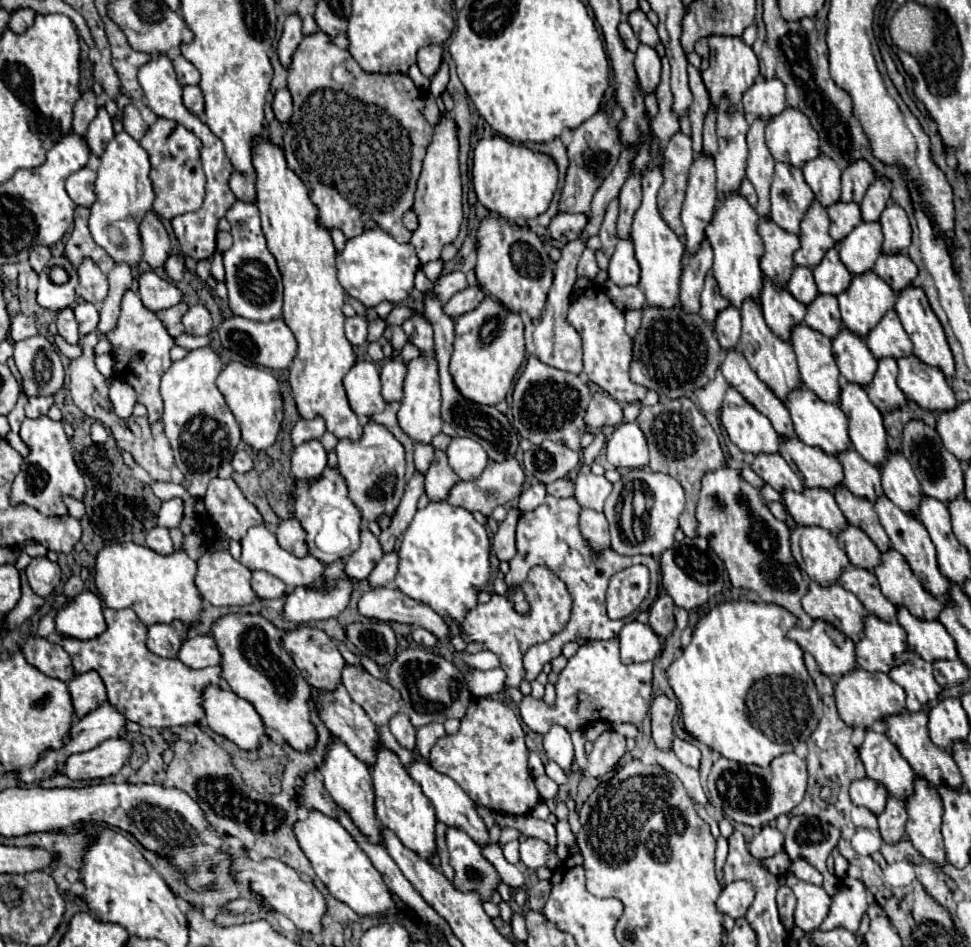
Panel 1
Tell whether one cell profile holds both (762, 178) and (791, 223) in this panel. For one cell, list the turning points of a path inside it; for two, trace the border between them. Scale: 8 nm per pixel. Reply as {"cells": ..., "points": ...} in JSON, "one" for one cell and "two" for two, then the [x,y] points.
{"cells":"two","points":[[770,218],[770,188],[774,177],[775,163]]}

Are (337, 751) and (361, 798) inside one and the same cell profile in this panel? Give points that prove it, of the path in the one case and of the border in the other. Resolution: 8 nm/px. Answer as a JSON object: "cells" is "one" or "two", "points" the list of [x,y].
{"cells":"one","points":[[344,791]]}

